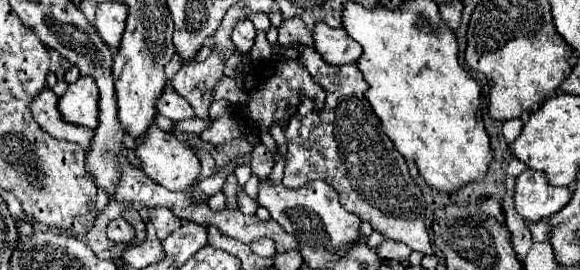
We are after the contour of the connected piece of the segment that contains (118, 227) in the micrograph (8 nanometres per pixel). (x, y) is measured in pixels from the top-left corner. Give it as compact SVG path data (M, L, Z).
M116 218L108 224L108 238L112 242L132 242L134 240L134 228L124 220L124 218Z

